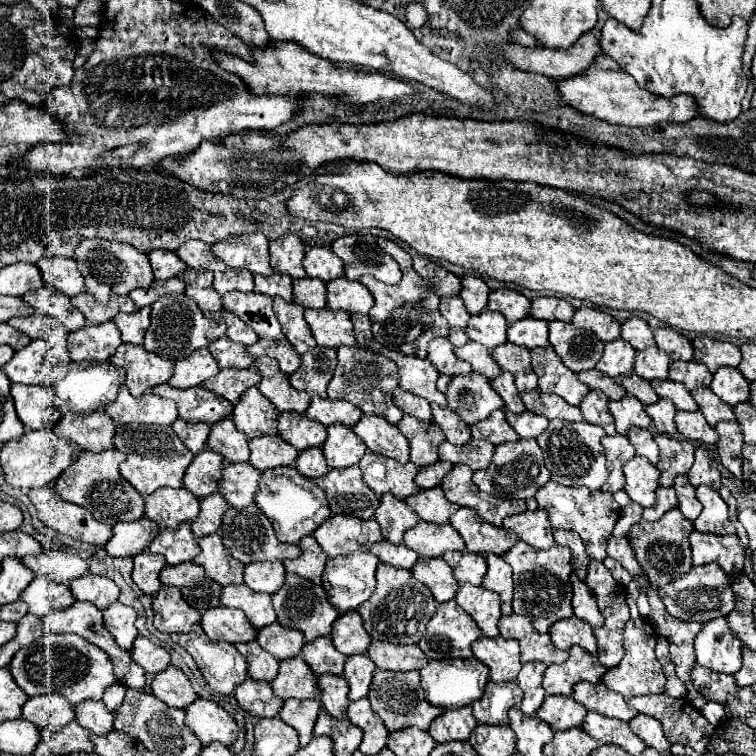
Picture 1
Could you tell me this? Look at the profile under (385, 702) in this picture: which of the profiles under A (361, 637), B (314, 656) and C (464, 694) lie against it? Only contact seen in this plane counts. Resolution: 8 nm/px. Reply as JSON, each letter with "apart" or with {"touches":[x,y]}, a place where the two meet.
{"A":"apart","B":"apart","C":{"touches":[424,693]}}

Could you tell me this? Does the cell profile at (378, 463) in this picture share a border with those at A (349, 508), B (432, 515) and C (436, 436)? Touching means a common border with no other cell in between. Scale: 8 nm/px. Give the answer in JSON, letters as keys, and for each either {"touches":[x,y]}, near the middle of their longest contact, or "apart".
{"A":{"touches":[366,483]},"B":{"touches":[411,495]},"C":{"touches":[414,464]}}

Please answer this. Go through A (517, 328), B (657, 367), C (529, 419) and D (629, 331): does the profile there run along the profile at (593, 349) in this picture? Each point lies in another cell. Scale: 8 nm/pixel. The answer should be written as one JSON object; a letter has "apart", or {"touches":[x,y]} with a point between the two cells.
{"A":{"touches":[547,334]},"B":"apart","C":"apart","D":"apart"}

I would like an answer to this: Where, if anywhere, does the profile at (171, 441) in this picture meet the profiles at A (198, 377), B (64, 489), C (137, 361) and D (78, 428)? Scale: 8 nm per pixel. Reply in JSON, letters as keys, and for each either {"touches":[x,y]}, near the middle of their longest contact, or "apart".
{"A":"apart","B":{"touches":[121,474]},"C":"apart","D":{"touches":[113,436]}}

